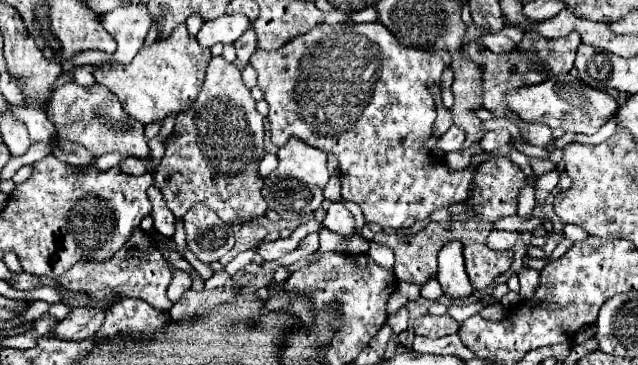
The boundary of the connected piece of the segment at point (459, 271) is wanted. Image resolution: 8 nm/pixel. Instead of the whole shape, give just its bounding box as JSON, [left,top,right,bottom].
[438,240,474,298]

